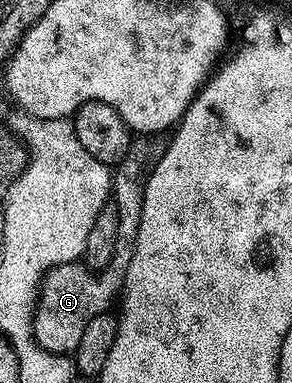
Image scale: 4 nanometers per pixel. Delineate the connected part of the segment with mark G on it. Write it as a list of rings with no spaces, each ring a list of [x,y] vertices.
[[[138,140],[131,145],[124,160],[112,170],[112,204],[118,209],[120,228],[118,229],[118,247],[112,260],[105,268],[96,271],[90,269],[85,261],[60,264],[51,270],[44,279],[40,291],[38,308],[34,318],[34,334],[44,349],[54,354],[70,354],[80,344],[84,328],[92,316],[107,313],[110,305],[115,305],[122,289],[122,280],[132,260],[132,250],[136,232],[140,228],[140,212],[144,208],[144,188],[146,176],[156,158],[156,149],[150,140]]]

